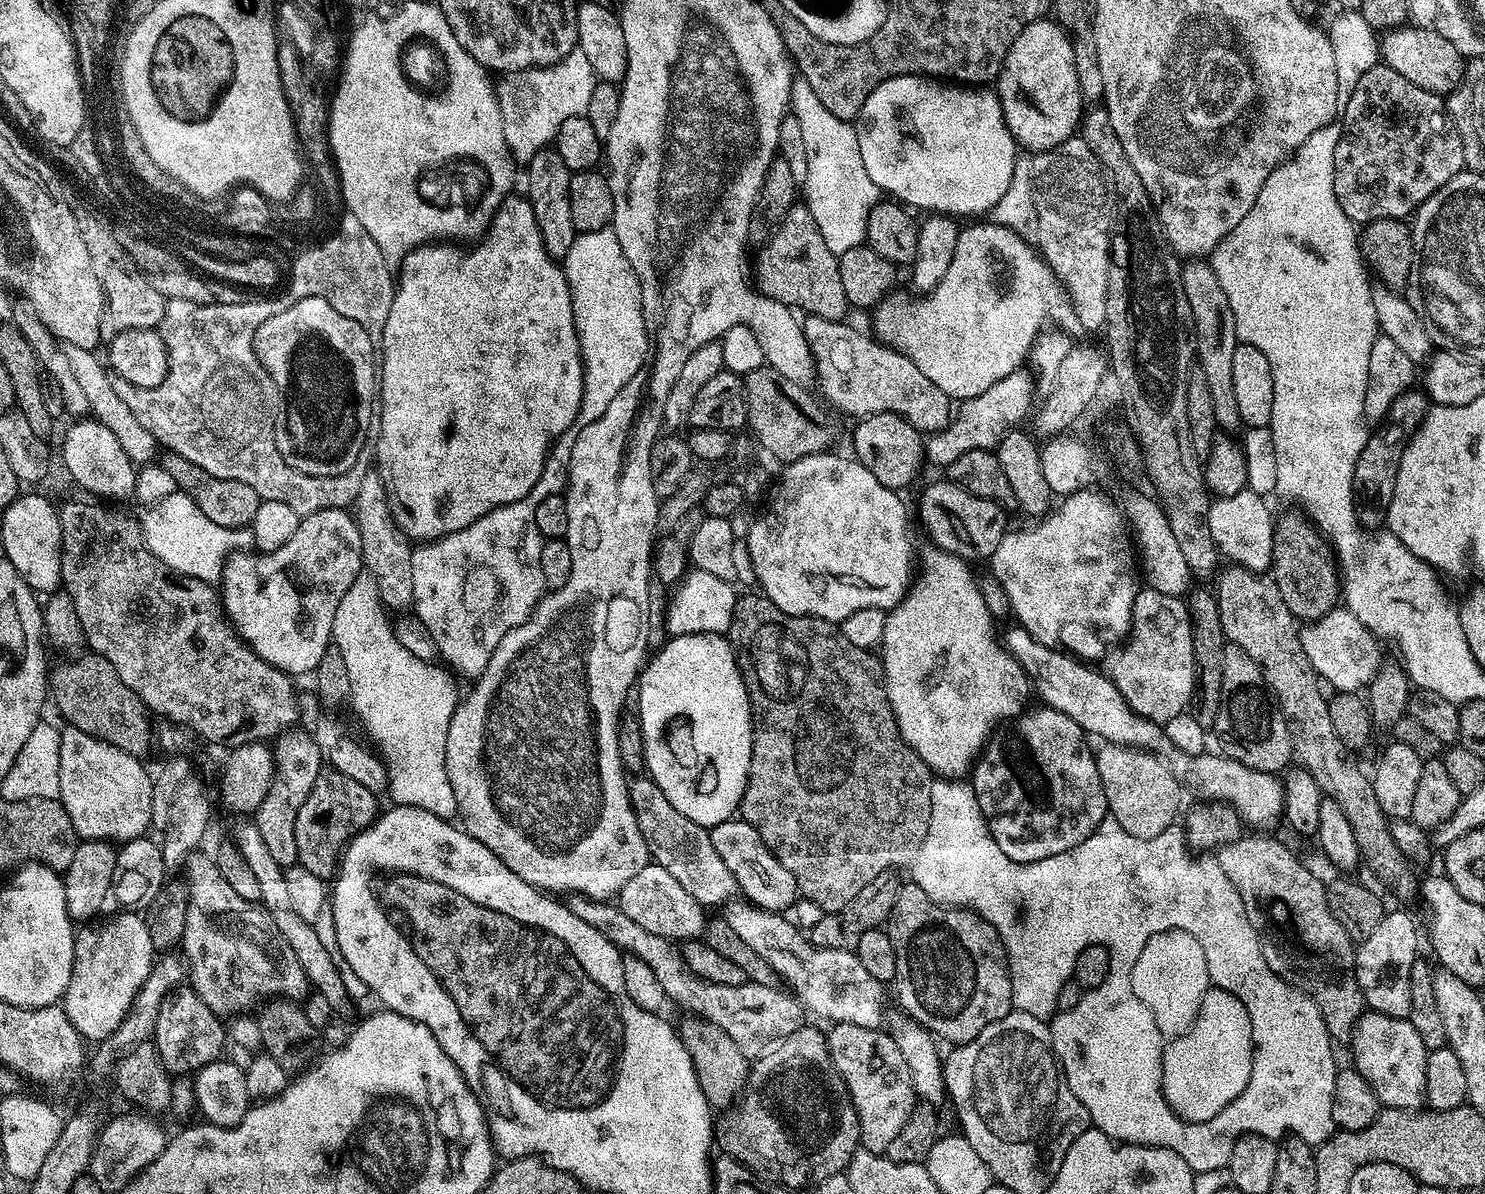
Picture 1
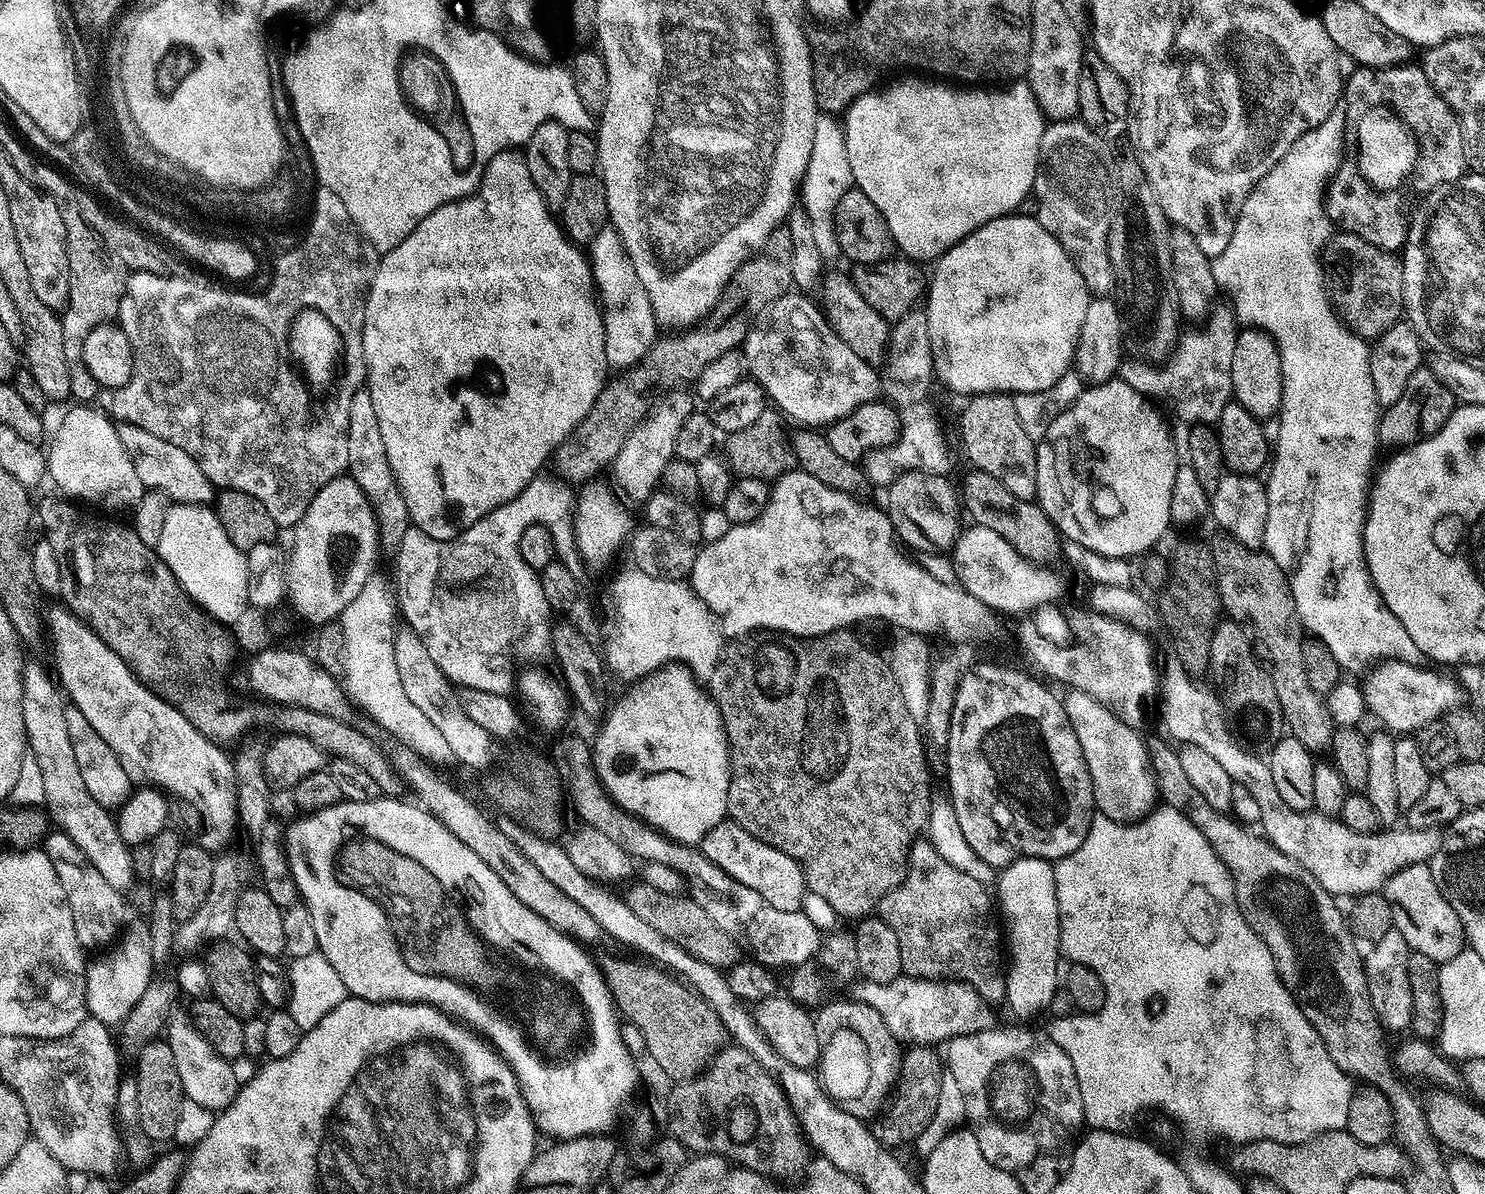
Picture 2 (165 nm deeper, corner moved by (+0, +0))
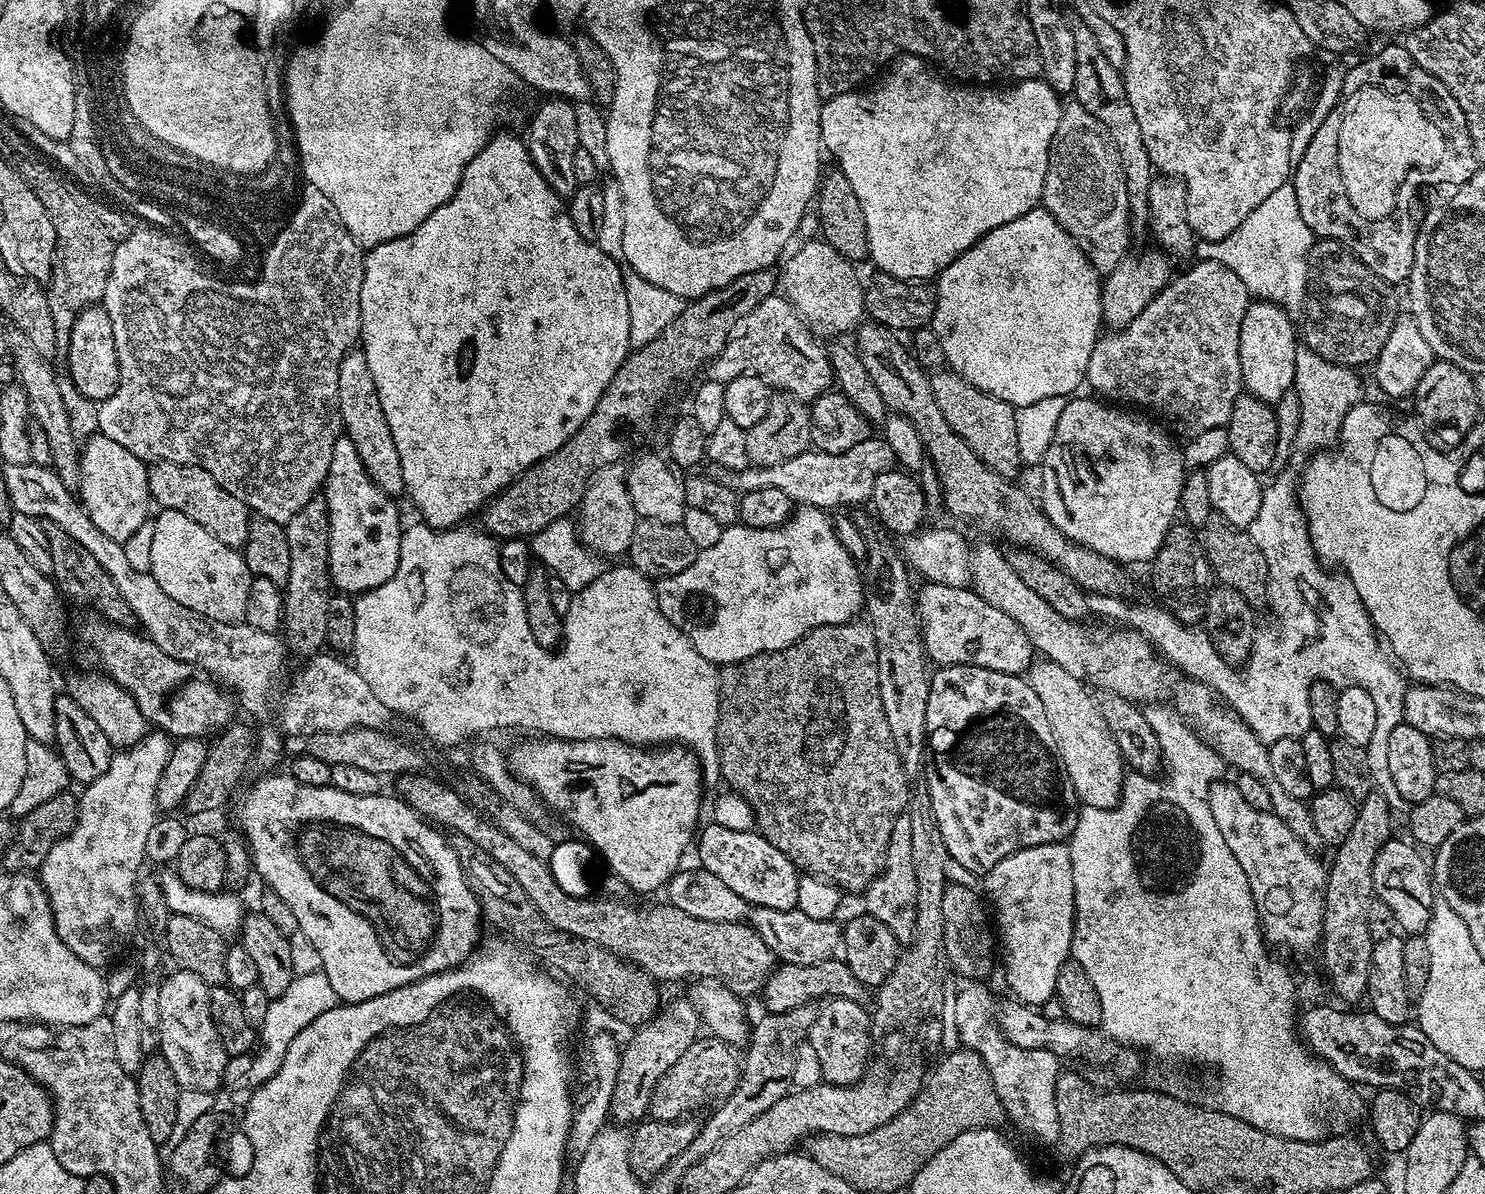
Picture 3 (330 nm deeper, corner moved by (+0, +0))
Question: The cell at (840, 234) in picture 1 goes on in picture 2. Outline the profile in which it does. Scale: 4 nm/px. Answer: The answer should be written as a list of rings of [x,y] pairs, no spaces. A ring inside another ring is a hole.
[[[817,115],[811,160],[800,186],[800,198],[811,220],[818,250],[826,260],[841,257],[840,243],[835,229],[836,208],[842,196],[853,187],[853,184],[843,127],[833,115]]]

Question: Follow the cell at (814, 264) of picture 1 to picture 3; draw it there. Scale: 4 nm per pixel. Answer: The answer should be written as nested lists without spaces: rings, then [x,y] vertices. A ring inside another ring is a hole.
[[[864,322],[855,329],[854,347],[862,358],[862,366],[866,366],[866,374],[874,386],[878,386],[878,394],[882,394],[882,402],[886,402],[889,413],[906,417],[920,435],[924,444],[927,459],[932,462],[941,480],[944,492],[944,507],[947,515],[965,516],[976,524],[981,524],[988,532],[1009,540],[1016,548],[1027,548],[1029,552],[1037,552],[1045,556],[1054,566],[1058,566],[1085,593],[1097,596],[1121,595],[1120,591],[1128,584],[1128,576],[1123,567],[1115,560],[1106,558],[1094,550],[1076,544],[1050,522],[1043,507],[1032,501],[1032,496],[1024,488],[1019,488],[1009,477],[998,474],[986,466],[950,430],[950,422],[942,418],[942,410],[938,410],[938,402],[934,402],[934,390],[929,373],[920,369],[920,364],[908,353],[908,348],[899,340],[893,329],[885,324]]]

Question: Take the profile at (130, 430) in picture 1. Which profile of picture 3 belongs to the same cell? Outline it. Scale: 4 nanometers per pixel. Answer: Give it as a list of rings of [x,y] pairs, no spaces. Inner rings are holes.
[[[157,460],[148,468],[148,495],[153,501],[160,503],[161,509],[178,510],[178,514],[186,514],[186,518],[194,518],[198,526],[206,526],[210,534],[216,533],[216,508],[232,508],[232,516],[240,520],[240,528],[236,528],[236,536],[224,536],[224,544],[237,550],[243,549],[247,530],[244,528],[244,517],[250,514],[244,503],[234,494],[222,490],[218,482],[206,470],[196,464],[175,464],[165,460]]]

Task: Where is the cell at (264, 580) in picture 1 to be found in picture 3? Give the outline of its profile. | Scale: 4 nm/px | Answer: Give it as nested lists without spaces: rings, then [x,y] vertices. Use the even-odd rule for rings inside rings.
[[[340,444],[340,448],[334,449],[336,460],[330,460],[328,478],[322,485],[322,495],[328,507],[328,577],[337,593],[363,594],[390,581],[398,568],[402,535],[400,512],[396,509],[397,501],[387,496],[368,476],[360,476],[360,480],[356,480],[356,472],[352,472],[352,480],[348,480],[348,468],[361,466],[356,464],[357,456],[352,456],[352,448],[348,448],[348,444]]]

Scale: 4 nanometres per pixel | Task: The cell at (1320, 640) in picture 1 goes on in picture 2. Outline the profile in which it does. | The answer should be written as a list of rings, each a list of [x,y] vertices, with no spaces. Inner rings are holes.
[[[1383,659],[1362,684],[1364,702],[1369,713],[1381,720],[1393,734],[1412,734],[1416,729],[1439,721],[1457,703],[1460,692],[1452,680],[1420,664]]]

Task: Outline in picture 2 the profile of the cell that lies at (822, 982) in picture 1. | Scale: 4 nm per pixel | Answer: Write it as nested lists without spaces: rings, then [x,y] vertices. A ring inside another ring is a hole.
[[[901,974],[885,985],[864,980],[853,983],[851,988],[855,999],[882,1014],[882,1022],[886,1022],[886,1030],[890,1030],[895,1040],[909,1040],[908,1044],[912,1046],[943,1045],[959,1036],[985,1032],[994,1024],[993,1009],[988,1002],[981,999],[968,984],[959,984],[956,980],[917,980]]]

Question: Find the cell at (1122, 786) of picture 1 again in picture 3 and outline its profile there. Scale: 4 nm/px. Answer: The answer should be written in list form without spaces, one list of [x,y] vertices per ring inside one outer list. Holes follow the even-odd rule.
[[[1045,658],[1035,661],[1030,667],[1028,681],[1042,701],[1042,708],[1054,731],[1057,757],[1071,782],[1077,801],[1088,808],[1112,809],[1120,800],[1126,765],[1114,736],[1102,719],[1095,697],[1060,664]]]

